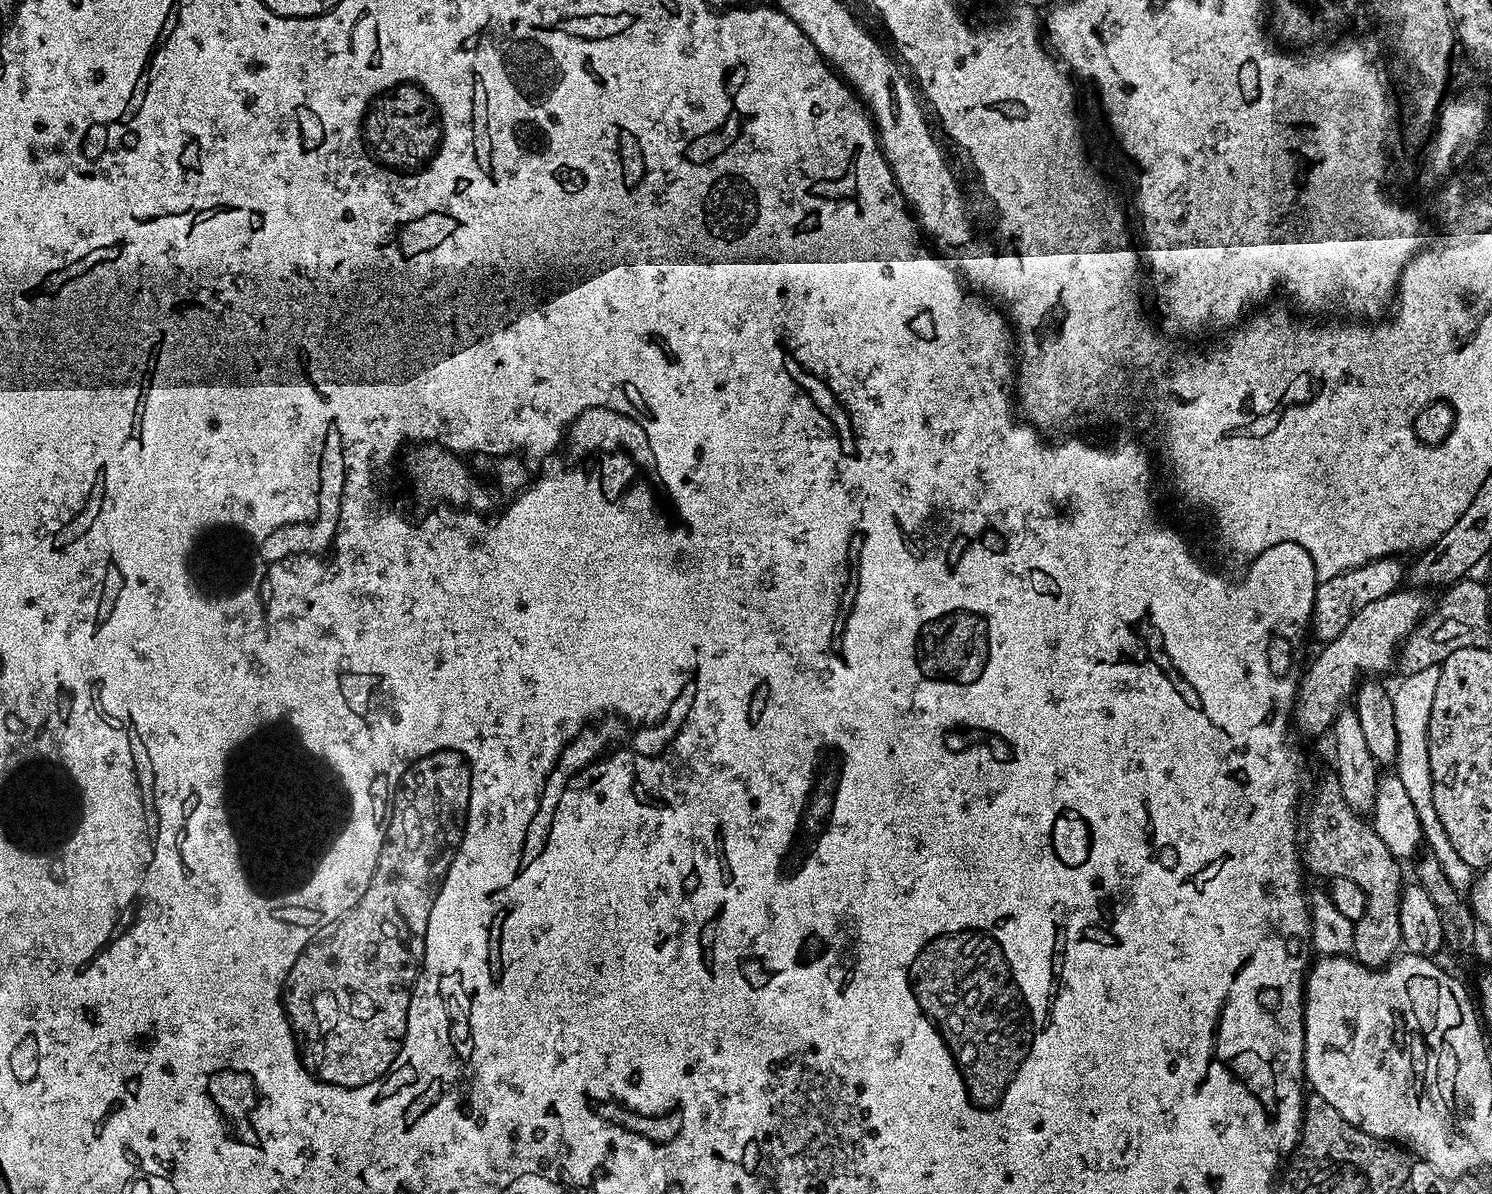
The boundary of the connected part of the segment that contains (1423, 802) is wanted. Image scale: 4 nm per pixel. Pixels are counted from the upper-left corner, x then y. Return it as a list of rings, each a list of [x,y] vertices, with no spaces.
[[[1439,667],[1418,670],[1418,674],[1403,677],[1396,690],[1391,693],[1393,702],[1394,726],[1397,730],[1397,752],[1394,761],[1394,775],[1398,777],[1403,789],[1414,804],[1414,811],[1421,823],[1423,843],[1427,851],[1438,860],[1446,878],[1450,880],[1457,892],[1464,894],[1472,887],[1474,869],[1466,866],[1462,858],[1458,858],[1458,850],[1450,846],[1450,838],[1446,838],[1446,830],[1442,830],[1442,822],[1438,822],[1438,810],[1434,810],[1432,802],[1432,779],[1429,772],[1427,726],[1430,724],[1430,710],[1434,703],[1434,694],[1440,677]]]

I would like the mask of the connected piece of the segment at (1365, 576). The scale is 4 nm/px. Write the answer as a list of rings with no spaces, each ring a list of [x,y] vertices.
[[[1384,557],[1342,574],[1334,574],[1334,578],[1319,581],[1314,590],[1310,624],[1312,622],[1312,632],[1320,642],[1338,638],[1356,612],[1395,591],[1404,580],[1404,566],[1400,562],[1397,557]]]

